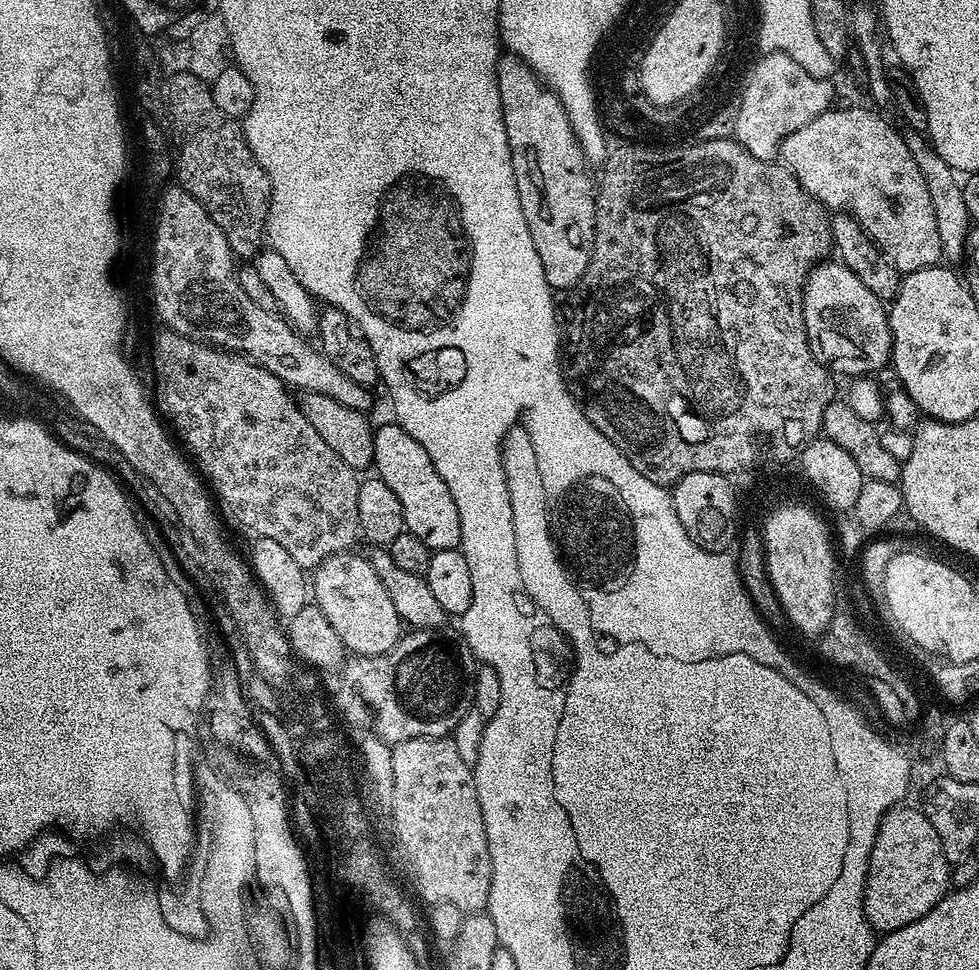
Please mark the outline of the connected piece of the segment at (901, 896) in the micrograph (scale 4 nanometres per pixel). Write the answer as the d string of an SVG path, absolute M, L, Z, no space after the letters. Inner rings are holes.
M897 806L887 812L878 826L874 846L868 863L868 873L864 879L864 913L873 933L887 934L910 922L918 922L942 897L950 891L950 865L946 854L942 854L942 842L938 830L930 826L930 818L919 807Z

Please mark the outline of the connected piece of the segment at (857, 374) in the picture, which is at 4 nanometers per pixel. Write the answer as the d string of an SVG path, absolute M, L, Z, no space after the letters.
M828 263L815 265L804 284L804 326L814 358L837 377L864 378L887 369L892 358L892 331L885 301L870 294L847 266Z

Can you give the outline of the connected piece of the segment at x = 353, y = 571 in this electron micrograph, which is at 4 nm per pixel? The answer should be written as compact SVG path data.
M352 550L339 552L315 568L310 580L314 603L321 608L322 614L353 657L386 654L400 641L402 621L371 559L364 557L363 560L354 553Z

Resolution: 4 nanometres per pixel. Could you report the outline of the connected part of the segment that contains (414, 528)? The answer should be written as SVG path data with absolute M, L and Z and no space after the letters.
M395 422L384 424L375 429L372 437L374 454L372 464L376 468L375 475L398 494L398 502L402 502L402 518L404 527L414 538L418 538L432 552L441 552L451 548L459 549L462 522L458 518L458 506L454 506L454 498L450 490L446 490L446 482L442 482L442 474L434 470L434 462L430 462L430 454L422 450L422 446L406 430L402 430Z

